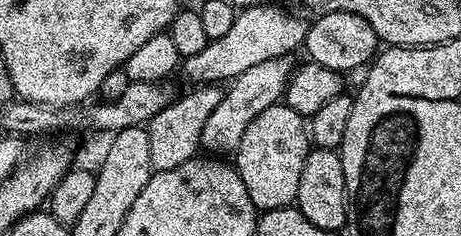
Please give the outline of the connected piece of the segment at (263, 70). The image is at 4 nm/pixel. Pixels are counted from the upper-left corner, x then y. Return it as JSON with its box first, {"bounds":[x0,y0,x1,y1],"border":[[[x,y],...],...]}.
{"bounds":[201,56,294,152],"border":[[[288,56],[262,60],[262,64],[254,64],[254,68],[246,68],[242,76],[231,79],[227,83],[218,108],[210,112],[210,120],[206,120],[202,128],[201,147],[208,152],[216,152],[212,150],[235,151],[236,146],[242,140],[242,132],[246,132],[246,124],[250,124],[250,120],[258,116],[258,112],[266,112],[283,99],[284,89],[288,86],[288,78],[294,69],[292,60]]]}

